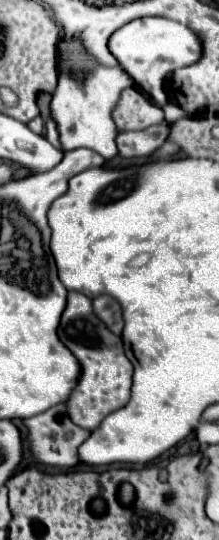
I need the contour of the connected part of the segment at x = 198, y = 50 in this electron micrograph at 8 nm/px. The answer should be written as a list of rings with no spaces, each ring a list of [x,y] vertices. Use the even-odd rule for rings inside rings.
[[[146,16],[132,20],[120,30],[116,30],[110,38],[110,52],[118,58],[120,66],[134,78],[134,82],[140,84],[140,88],[148,92],[156,104],[164,106],[168,104],[168,96],[164,90],[166,78],[172,76],[174,70],[190,66],[202,58],[202,40],[192,28],[176,20]]]

